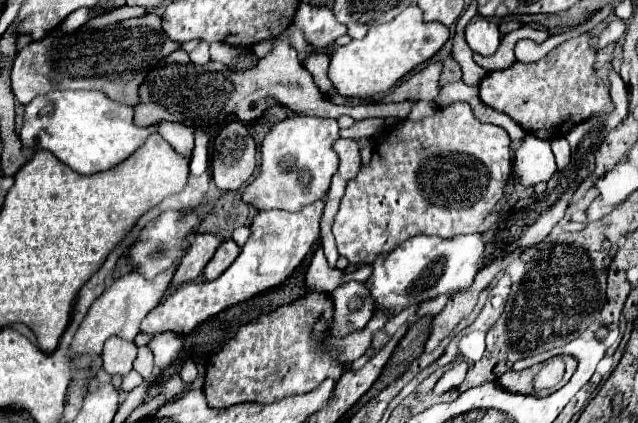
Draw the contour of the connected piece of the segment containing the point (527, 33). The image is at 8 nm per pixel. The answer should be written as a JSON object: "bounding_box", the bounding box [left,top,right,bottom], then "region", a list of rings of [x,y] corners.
{"bounding_box":[474,26,550,72],"region":[[[522,26],[510,34],[506,34],[498,46],[498,50],[490,56],[482,56],[482,54],[474,54],[474,60],[486,70],[486,72],[494,72],[494,70],[504,70],[512,64],[512,56],[514,56],[514,44],[520,40],[520,38],[530,38],[534,42],[544,42],[550,38],[550,32],[546,30],[534,30],[534,28],[528,28],[528,26]]]}

